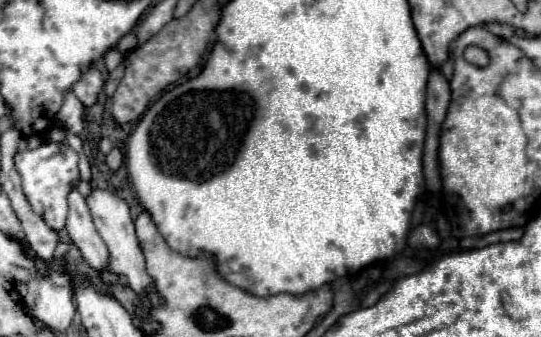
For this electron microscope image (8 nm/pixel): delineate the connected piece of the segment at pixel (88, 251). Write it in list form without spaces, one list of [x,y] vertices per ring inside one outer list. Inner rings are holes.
[[[73,188],[69,192],[67,200],[69,200],[69,218],[67,218],[65,230],[71,238],[71,242],[81,250],[81,254],[89,262],[89,266],[101,274],[103,282],[115,284],[117,276],[111,274],[111,270],[107,270],[109,250],[107,250],[105,242],[99,238],[99,232],[95,230],[95,226],[91,222],[91,214],[87,210],[85,198]]]

